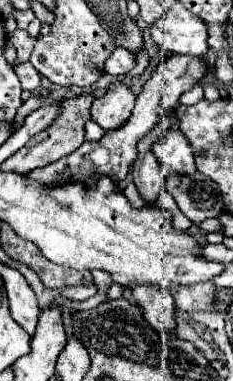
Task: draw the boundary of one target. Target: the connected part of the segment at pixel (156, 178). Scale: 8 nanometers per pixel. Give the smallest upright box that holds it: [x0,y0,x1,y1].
[132,114,174,206]

